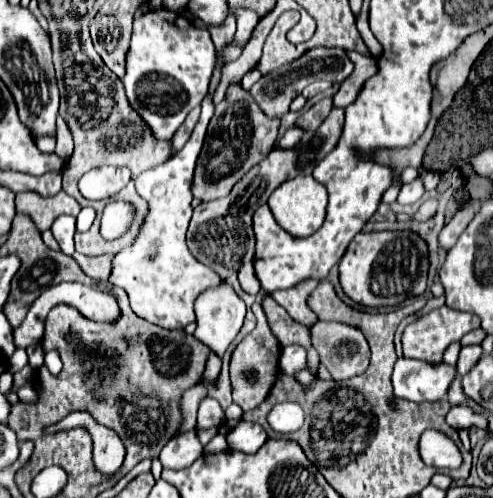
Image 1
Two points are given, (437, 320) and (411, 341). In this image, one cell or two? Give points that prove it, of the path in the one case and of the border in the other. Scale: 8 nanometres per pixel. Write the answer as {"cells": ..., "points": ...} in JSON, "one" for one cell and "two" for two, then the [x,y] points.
{"cells":"one","points":[[420,327]]}

